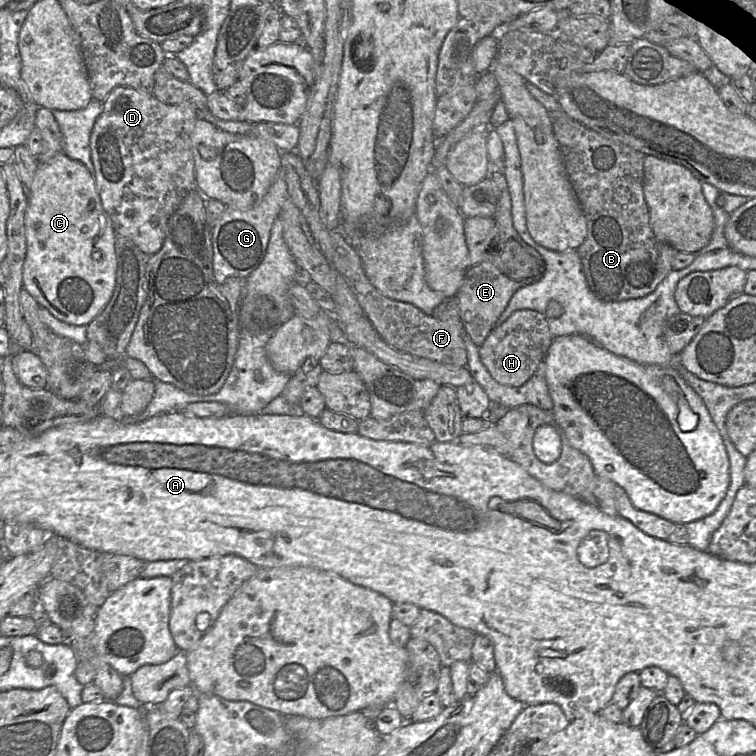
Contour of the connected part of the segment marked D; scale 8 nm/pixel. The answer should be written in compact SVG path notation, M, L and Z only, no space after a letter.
M123 86L114 88L102 104L103 111L96 119L90 136L93 176L101 203L116 235L129 238L149 256L161 249L170 217L196 187L191 136L199 110L189 101L170 105L151 93Z

